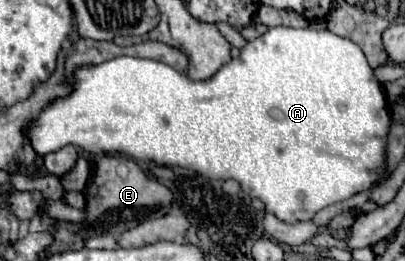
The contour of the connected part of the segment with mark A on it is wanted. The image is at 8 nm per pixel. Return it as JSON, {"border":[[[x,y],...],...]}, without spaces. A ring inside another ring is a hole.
{"border":[[[271,27],[267,33],[257,37],[255,41],[249,41],[237,59],[231,59],[227,65],[223,65],[213,77],[205,81],[193,81],[185,73],[175,71],[173,67],[153,61],[153,59],[141,59],[141,57],[115,57],[111,61],[105,61],[95,67],[81,67],[75,71],[75,83],[71,95],[57,99],[53,105],[41,111],[41,115],[31,123],[27,129],[27,139],[35,147],[39,155],[55,153],[63,149],[65,145],[75,145],[91,155],[101,153],[123,153],[133,159],[141,161],[155,161],[157,165],[165,167],[185,167],[199,175],[205,175],[209,179],[235,179],[241,183],[243,191],[253,199],[261,199],[269,213],[277,215],[285,223],[297,223],[297,221],[309,221],[313,219],[315,211],[321,211],[327,205],[333,205],[337,201],[349,199],[351,195],[365,191],[373,187],[379,181],[379,175],[383,173],[383,151],[387,141],[387,129],[389,129],[389,109],[385,103],[383,89],[379,81],[373,75],[373,69],[369,67],[363,51],[345,37],[339,37],[325,31],[315,31],[311,27],[295,29],[295,27]]]}

